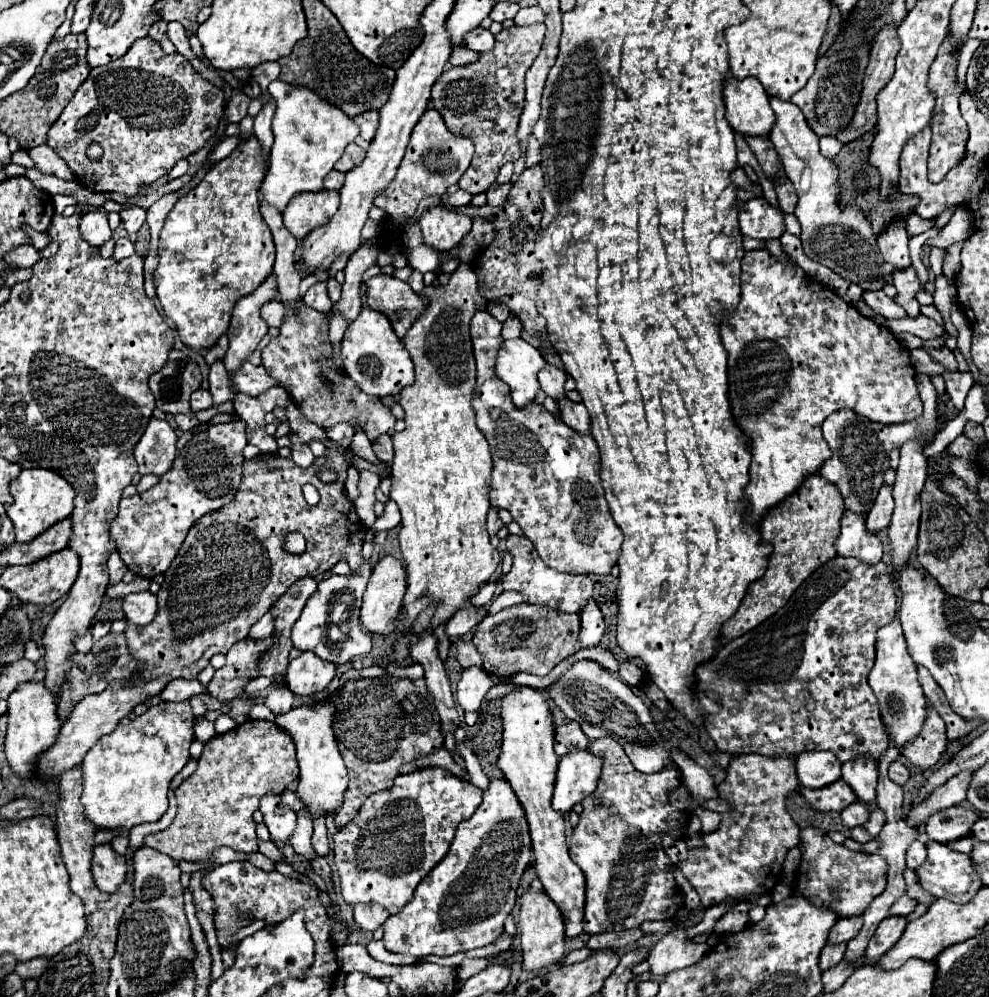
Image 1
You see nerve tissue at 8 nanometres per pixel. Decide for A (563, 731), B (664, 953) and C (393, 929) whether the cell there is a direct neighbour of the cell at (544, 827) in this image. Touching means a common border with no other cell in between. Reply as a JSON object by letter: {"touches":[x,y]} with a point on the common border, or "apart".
{"A":{"touches":[553,743]},"B":"apart","C":{"touches":[524,813]}}

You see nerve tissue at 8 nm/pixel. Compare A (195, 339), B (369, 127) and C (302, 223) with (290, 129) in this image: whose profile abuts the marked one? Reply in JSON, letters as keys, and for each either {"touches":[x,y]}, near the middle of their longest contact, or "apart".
{"A":{"touches":[264,178]},"B":{"touches":[357,125]},"C":{"touches":[297,193]}}

